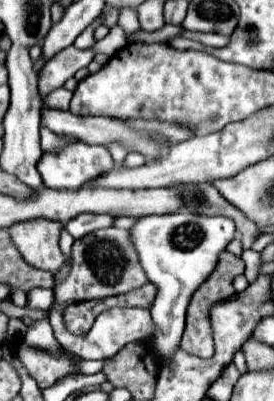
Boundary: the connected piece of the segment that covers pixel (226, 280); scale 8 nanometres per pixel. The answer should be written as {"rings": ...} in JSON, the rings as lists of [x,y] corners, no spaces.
{"rings":[[[222,251],[220,253],[220,259],[212,271],[212,275],[194,291],[192,299],[190,299],[190,305],[188,305],[188,325],[186,325],[186,331],[184,331],[184,337],[181,339],[180,347],[186,353],[196,355],[196,357],[202,357],[202,359],[208,359],[214,355],[214,341],[212,341],[212,327],[210,327],[210,307],[218,301],[224,301],[228,297],[232,297],[234,287],[232,287],[232,279],[236,275],[242,275],[244,273],[244,261],[236,255],[232,255],[230,251]]]}

